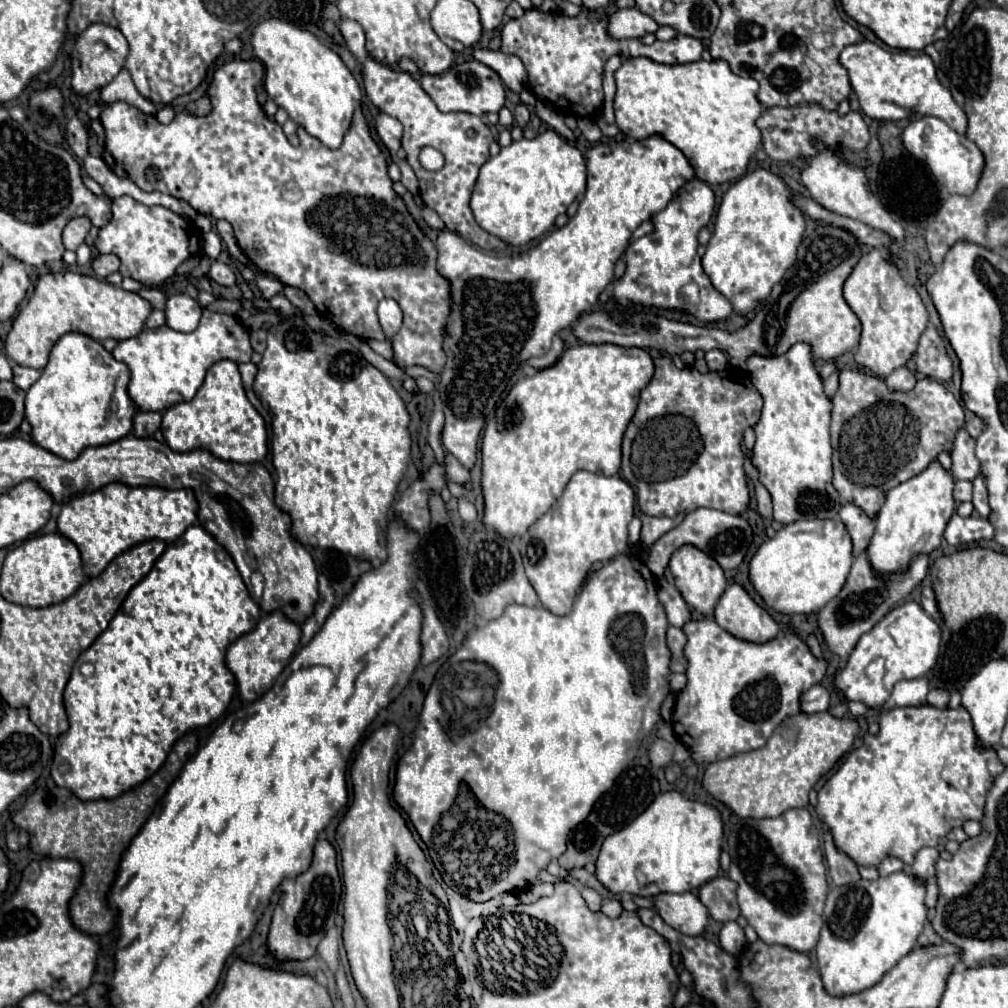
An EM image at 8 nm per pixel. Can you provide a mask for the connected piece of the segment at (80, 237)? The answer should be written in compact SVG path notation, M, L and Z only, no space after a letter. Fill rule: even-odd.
M76 217L76 219L68 221L68 225L64 227L64 233L62 233L62 241L64 241L66 249L76 251L76 247L80 243L84 243L90 227L92 227L92 223L88 217Z

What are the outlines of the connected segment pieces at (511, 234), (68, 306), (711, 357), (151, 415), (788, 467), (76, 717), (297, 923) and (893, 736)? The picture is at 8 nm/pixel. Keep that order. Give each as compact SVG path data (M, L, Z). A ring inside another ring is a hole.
M546 129L538 133L534 139L520 139L512 141L508 147L502 147L496 157L490 157L478 175L478 181L474 185L474 193L470 199L470 207L474 211L474 217L478 225L508 241L510 245L526 245L528 241L544 235L552 225L554 219L562 213L566 213L568 205L580 197L586 191L586 159L580 153L576 145L560 137L556 131Z
M64 271L58 275L46 273L38 277L32 297L12 321L12 329L6 337L6 357L22 367L44 369L52 345L70 331L80 331L98 341L108 337L120 341L136 337L152 307L138 293L110 285L96 277Z
M712 349L706 353L706 363L708 363L710 371L724 371L728 367L728 357L720 349Z
M138 411L134 415L134 435L136 437L150 437L160 427L158 413L154 411Z
M796 343L784 355L750 355L748 375L752 385L764 397L762 415L754 427L756 445L752 463L760 471L760 483L772 495L774 519L784 525L794 523L798 519L838 519L838 509L842 507L842 501L832 485L832 445L828 431L832 401L824 393L824 383L814 365L812 347L806 343Z
M192 525L190 529L186 529L186 533L174 543L170 545L162 557L154 563L154 569L138 583L134 585L134 589L128 593L126 601L122 603L122 609L116 613L116 617L110 621L108 629L78 657L74 669L72 669L72 677L66 685L66 691L64 691L64 707L68 711L68 719L70 719L70 729L58 737L56 741L56 757L60 757L62 761L54 761L52 763L52 779L56 781L56 785L60 787L66 787L70 789L80 801L96 801L96 799L114 799L118 795L122 795L124 791L144 783L150 775L154 775L160 765L166 761L172 745L184 735L188 733L190 729L196 729L196 727L202 727L202 725L208 725L210 721L214 721L216 717L220 717L229 706L230 701L236 691L236 679L232 675L232 671L226 667L226 649L230 647L230 643L234 643L238 637L246 635L248 631L252 631L256 627L256 623L260 621L260 607L258 603L250 597L230 553L218 545L218 541L202 527L202 525ZM82 663L92 663L94 665L94 675L92 677L84 677L78 667ZM66 763L68 769L62 771L60 765Z
M318 839L314 849L314 859L308 871L284 879L280 889L280 901L274 909L268 949L278 959L308 959L316 953L320 939L330 927L334 927L336 909L342 895L342 881L336 867L336 851L326 839Z
M928 703L896 707L880 715L880 733L866 735L864 745L848 753L840 769L826 781L818 793L816 813L832 831L836 847L850 855L856 865L876 867L886 855L912 865L922 847L946 843L946 835L952 829L962 827L966 823L964 819L982 819L986 793L990 785L994 785L994 777L1002 771L1004 765L998 759L996 749L978 749L978 737L974 737L974 725L964 705L958 709L938 709Z

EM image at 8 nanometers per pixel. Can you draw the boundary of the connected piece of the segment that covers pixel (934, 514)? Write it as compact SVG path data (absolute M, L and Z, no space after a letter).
M934 461L934 465L928 465L922 473L918 473L918 477L912 477L886 493L886 503L876 517L876 531L868 545L868 557L876 573L902 571L918 553L932 553L940 545L946 523L956 509L952 491L952 473L944 469L940 461Z

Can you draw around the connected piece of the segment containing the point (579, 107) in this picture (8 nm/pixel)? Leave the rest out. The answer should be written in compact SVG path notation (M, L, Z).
M582 7L582 11L576 17L568 17L562 13L540 13L538 9L528 9L522 17L518 19L510 19L504 27L502 27L502 51L516 55L522 59L526 73L528 73L528 89L534 97L538 97L544 103L550 103L552 107L556 107L560 113L564 115L574 115L574 117L596 117L596 113L602 107L604 101L604 93L602 93L602 71L604 71L604 63L608 61L608 57L620 53L624 57L648 57L652 61L658 63L692 63L698 61L702 57L702 43L696 37L688 37L688 35L676 35L670 41L654 41L652 45L642 45L638 39L614 39L608 33L608 15L604 15L598 21L592 21L588 17L588 9Z

